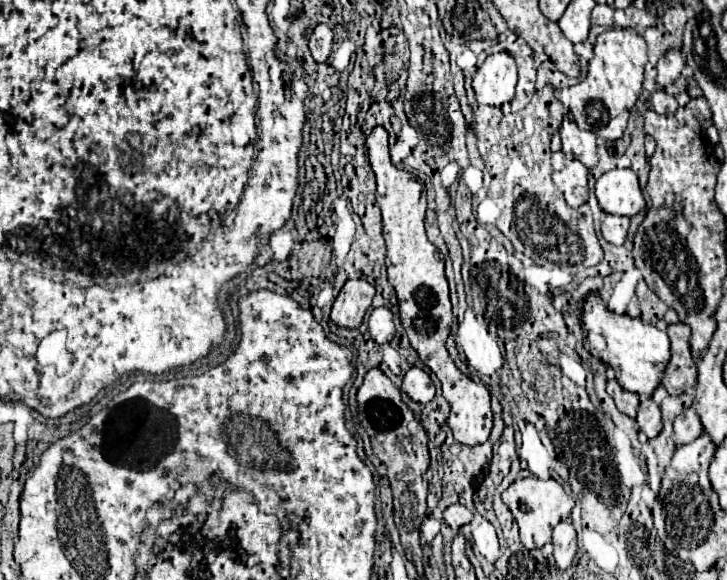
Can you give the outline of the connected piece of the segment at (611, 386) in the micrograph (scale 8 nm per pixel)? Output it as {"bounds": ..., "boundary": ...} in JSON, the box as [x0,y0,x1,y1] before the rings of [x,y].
{"bounds":[608,380,638,418],"boundary":[[[608,380],[608,394],[614,398],[614,402],[616,402],[616,406],[618,406],[618,410],[622,412],[622,414],[626,414],[626,416],[630,416],[630,418],[634,418],[636,416],[636,412],[638,412],[638,396],[636,394],[632,394],[632,392],[628,392],[628,390],[624,390],[616,380]]]}

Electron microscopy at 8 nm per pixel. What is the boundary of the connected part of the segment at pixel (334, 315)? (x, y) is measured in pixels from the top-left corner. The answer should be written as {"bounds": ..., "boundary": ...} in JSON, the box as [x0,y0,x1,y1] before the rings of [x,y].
{"bounds":[330,280,374,328],"boundary":[[[348,280],[338,298],[334,300],[330,320],[336,326],[344,328],[358,328],[364,320],[366,310],[372,306],[374,298],[374,286],[366,280]]]}

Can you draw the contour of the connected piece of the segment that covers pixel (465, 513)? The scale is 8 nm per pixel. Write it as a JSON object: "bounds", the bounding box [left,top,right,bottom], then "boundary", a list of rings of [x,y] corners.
{"bounds":[444,504,472,530],"boundary":[[[452,504],[452,506],[448,506],[448,508],[444,510],[444,522],[446,522],[450,528],[454,528],[454,530],[462,528],[462,526],[468,524],[470,520],[472,520],[472,512],[470,512],[466,506],[462,506],[462,504]]]}

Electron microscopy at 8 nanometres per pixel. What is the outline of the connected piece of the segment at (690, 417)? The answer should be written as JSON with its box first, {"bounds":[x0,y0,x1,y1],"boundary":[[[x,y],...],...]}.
{"bounds":[674,408,702,446],"boundary":[[[688,408],[674,420],[674,442],[678,446],[696,440],[700,434],[702,434],[702,424],[692,408]]]}

